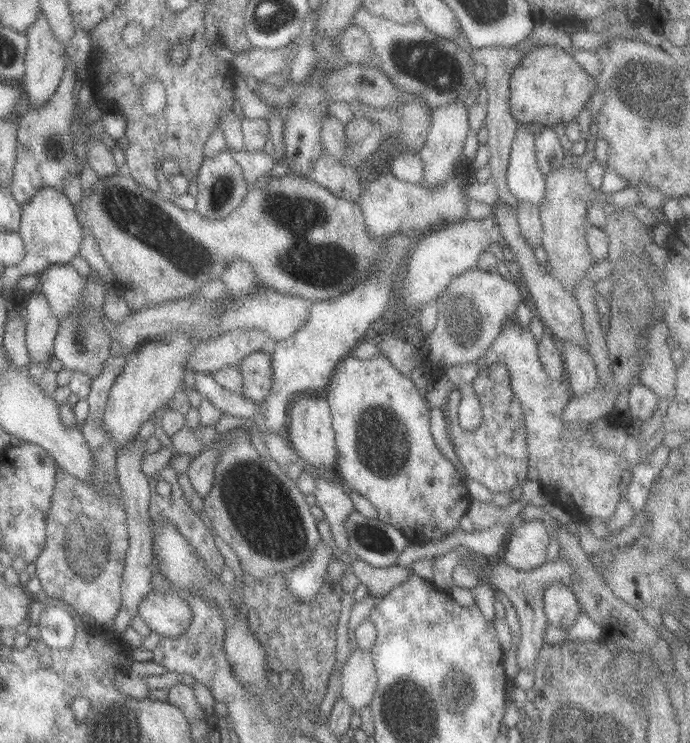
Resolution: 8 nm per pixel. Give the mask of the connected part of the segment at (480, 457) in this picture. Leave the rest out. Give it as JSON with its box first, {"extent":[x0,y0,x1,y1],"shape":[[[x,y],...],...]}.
{"extent":[443,364,527,494],"shape":[[[491,364],[482,368],[472,380],[472,388],[482,415],[479,425],[473,431],[463,431],[459,427],[456,414],[460,400],[458,391],[451,390],[443,406],[455,457],[466,473],[465,479],[483,484],[490,493],[509,494],[513,487],[527,480],[527,447],[521,408],[513,398],[508,372],[502,364]]]}

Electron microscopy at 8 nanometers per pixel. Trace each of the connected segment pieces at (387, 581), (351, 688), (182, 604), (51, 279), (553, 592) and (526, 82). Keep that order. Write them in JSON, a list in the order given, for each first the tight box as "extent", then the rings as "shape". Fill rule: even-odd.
[{"extent":[349,558,411,598],"shape":[[[358,558],[349,559],[349,565],[353,576],[367,588],[373,598],[382,597],[394,586],[403,584],[409,580],[411,573],[409,569],[396,564],[385,568],[373,568]]]},{"extent":[337,648,376,712],"shape":[[[357,648],[351,649],[340,670],[341,678],[339,678],[337,694],[344,698],[345,704],[348,704],[352,711],[359,712],[370,703],[376,686],[376,673],[371,662],[370,652]]]},{"extent":[138,591,192,639],"shape":[[[150,591],[138,604],[145,626],[165,639],[174,639],[187,628],[192,614],[189,605],[175,593]]]},{"extent":[37,264,86,323],"shape":[[[54,264],[37,277],[40,280],[40,292],[58,323],[68,314],[82,310],[86,278],[80,276],[71,264]]]},{"extent":[543,582,579,630],"shape":[[[552,582],[543,591],[543,610],[546,621],[553,628],[567,630],[579,612],[578,602],[571,589],[560,582]]]},{"extent":[508,45,596,129],"shape":[[[547,45],[528,50],[511,71],[508,80],[509,106],[511,114],[519,124],[537,123],[554,129],[560,122],[575,121],[577,114],[587,105],[587,99],[596,90],[596,82],[587,75],[560,48]]]}]

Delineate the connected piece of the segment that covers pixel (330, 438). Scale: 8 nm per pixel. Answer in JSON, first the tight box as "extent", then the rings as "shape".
{"extent":[285,395,336,470],"shape":[[[313,395],[309,398],[295,398],[293,406],[287,412],[289,428],[285,428],[285,439],[303,461],[317,470],[333,469],[336,463],[336,449],[334,433],[331,429],[330,412],[324,399],[317,399]]]}

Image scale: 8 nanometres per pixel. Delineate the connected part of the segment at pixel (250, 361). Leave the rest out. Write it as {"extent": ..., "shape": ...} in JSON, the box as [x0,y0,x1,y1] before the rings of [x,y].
{"extent":[237,350,272,404],"shape":[[[268,350],[252,352],[244,356],[237,365],[242,376],[241,396],[261,404],[267,397],[269,386],[272,383],[272,368]]]}

